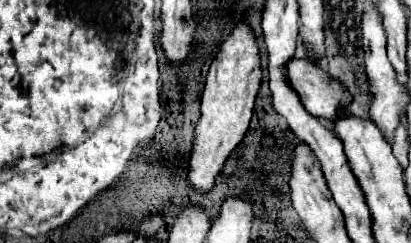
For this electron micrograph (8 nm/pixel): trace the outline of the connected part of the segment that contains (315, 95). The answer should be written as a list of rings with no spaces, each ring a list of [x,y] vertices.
[[[290,58],[286,64],[286,76],[302,106],[314,116],[334,120],[352,102],[350,94],[342,90],[328,72],[320,70],[306,58]]]

